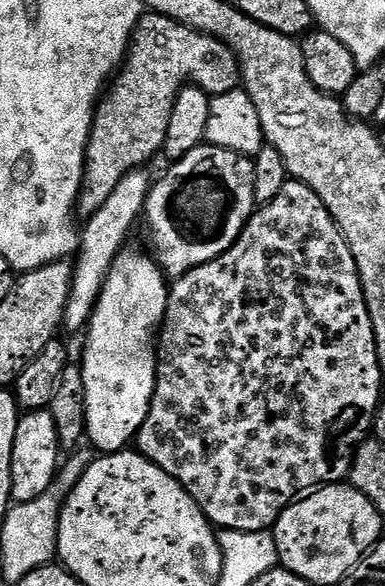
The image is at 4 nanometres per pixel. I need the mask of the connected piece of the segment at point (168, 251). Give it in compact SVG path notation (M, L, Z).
M203 143L195 150L191 150L191 154L187 154L182 160L170 163L165 177L150 187L143 220L144 223L149 223L149 240L153 243L151 255L166 277L182 276L195 266L203 266L219 258L237 241L257 204L253 162L254 157Z

